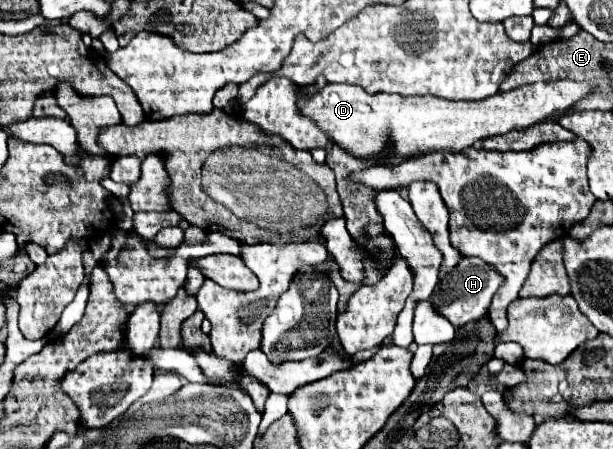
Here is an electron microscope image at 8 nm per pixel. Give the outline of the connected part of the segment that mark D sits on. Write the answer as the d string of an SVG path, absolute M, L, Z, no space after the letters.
M546 81L516 87L484 101L446 101L438 97L402 97L376 93L368 95L356 85L326 85L312 99L300 103L300 111L312 117L330 141L356 157L366 157L392 147L394 157L410 159L424 151L462 151L480 139L504 135L514 129L528 129L556 111L568 111L572 103L592 91L588 81Z

